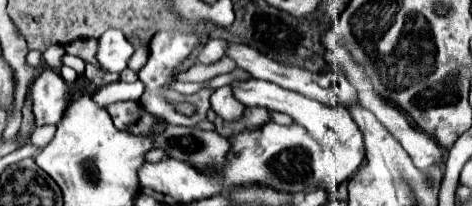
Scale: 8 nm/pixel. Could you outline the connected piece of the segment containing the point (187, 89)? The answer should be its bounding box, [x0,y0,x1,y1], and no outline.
[171,80,211,94]

